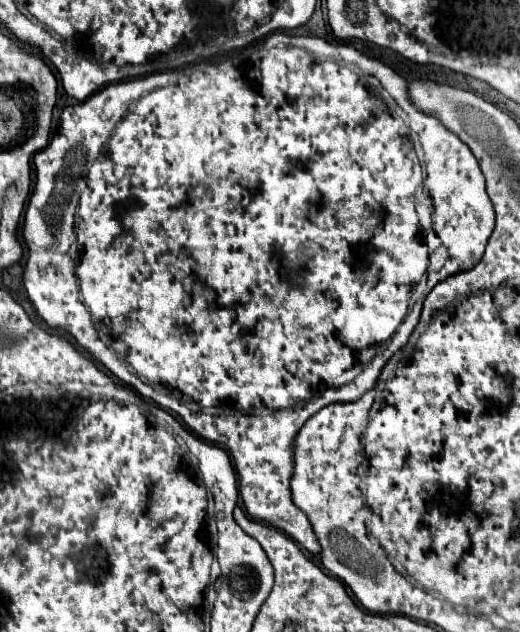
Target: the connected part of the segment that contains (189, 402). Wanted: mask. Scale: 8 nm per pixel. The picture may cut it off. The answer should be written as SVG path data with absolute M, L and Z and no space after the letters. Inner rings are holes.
M274 32L256 46L246 46L244 50L228 52L176 70L176 80L172 80L172 84L166 84L164 80L164 74L154 74L144 80L110 84L92 94L88 100L64 108L58 134L34 156L36 184L22 228L22 236L28 246L24 288L36 312L50 328L60 328L53 330L72 336L80 348L108 368L118 380L132 386L140 396L154 400L164 410L176 412L192 432L212 444L228 448L239 476L239 493L246 512L254 520L280 528L308 552L318 554L322 548L308 516L296 508L290 498L294 436L302 424L324 406L332 402L356 402L364 392L372 390L384 364L408 342L420 320L422 300L428 292L444 278L480 262L486 242L494 230L494 208L486 194L484 176L468 146L454 132L442 126L436 116L424 114L412 104L408 84L402 76L347 43ZM152 386L167 388L174 396L160 394Z

